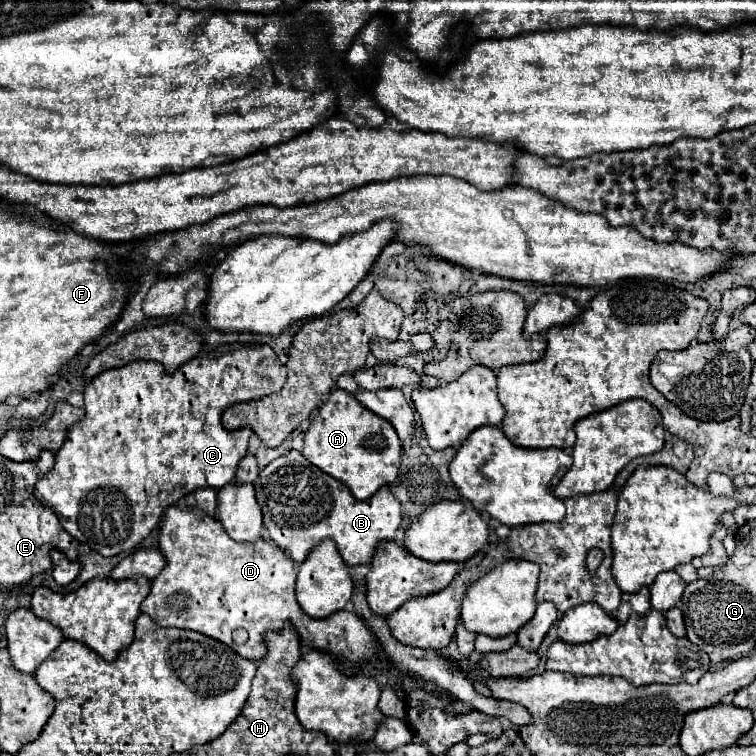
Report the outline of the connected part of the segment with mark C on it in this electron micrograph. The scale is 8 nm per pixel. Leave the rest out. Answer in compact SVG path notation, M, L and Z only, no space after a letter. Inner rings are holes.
M270 346L234 350L226 354L202 354L176 372L164 372L158 362L130 362L122 368L94 376L84 390L86 416L68 430L68 438L56 452L54 468L44 474L34 496L54 510L62 528L78 542L88 544L102 556L116 556L134 550L160 522L164 508L176 504L198 488L222 488L234 480L238 462L246 456L252 430L248 427L230 432L222 426L222 412L234 402L248 402L270 396L284 386L284 364Z

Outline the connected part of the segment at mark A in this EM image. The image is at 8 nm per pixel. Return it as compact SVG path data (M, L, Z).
M336 388L320 406L320 414L310 422L310 428L304 432L302 454L314 466L346 484L356 500L366 500L382 486L396 480L402 444L388 420L366 410L350 392Z

